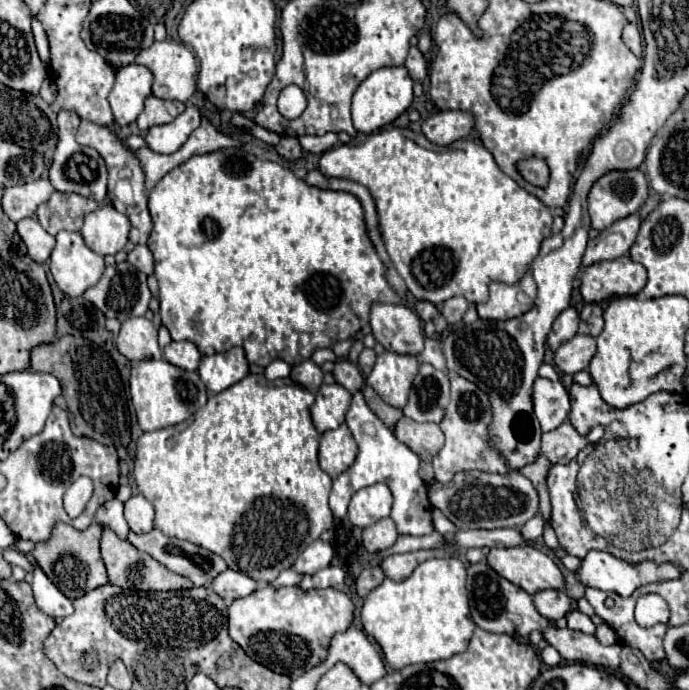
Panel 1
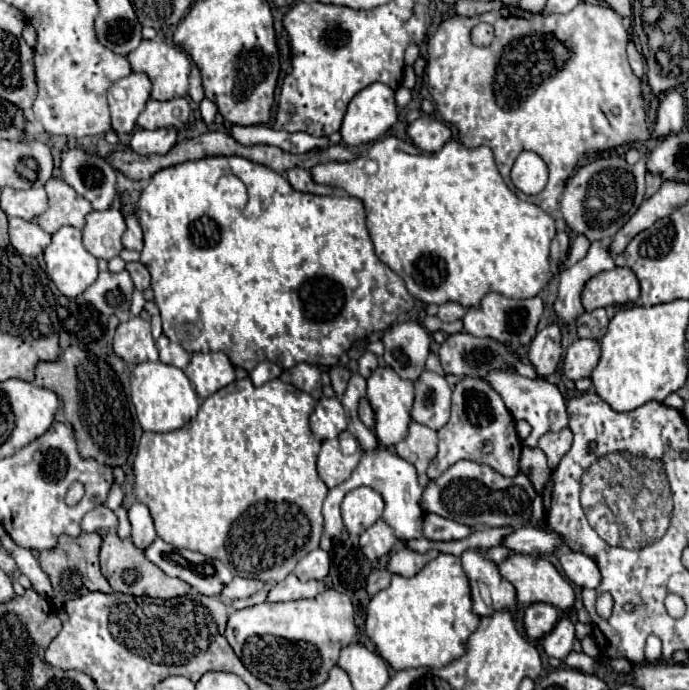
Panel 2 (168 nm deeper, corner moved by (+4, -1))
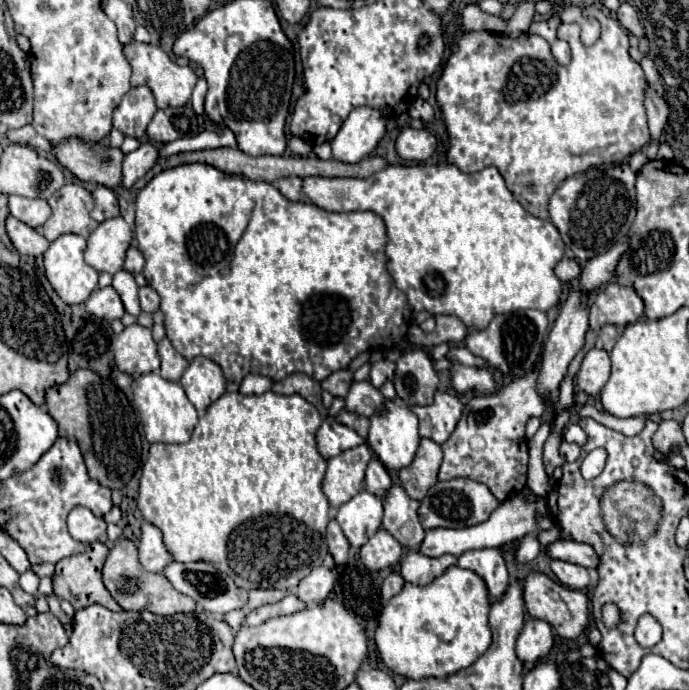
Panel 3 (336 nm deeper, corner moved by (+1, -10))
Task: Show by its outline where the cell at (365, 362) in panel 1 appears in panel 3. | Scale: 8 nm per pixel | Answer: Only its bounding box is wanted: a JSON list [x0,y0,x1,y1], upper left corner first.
[370,360,396,388]

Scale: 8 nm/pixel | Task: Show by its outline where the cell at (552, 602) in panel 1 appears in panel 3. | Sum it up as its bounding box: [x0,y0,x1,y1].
[516,618,552,670]

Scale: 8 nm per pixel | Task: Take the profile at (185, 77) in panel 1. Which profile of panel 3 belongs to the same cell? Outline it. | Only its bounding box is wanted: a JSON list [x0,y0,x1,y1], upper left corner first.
[124,40,196,108]

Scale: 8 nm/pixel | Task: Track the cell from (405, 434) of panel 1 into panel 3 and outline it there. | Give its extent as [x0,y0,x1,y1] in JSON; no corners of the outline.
[400,438,442,500]

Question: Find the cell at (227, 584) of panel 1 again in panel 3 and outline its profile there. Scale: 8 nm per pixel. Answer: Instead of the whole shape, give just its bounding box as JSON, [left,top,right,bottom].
[248,590,290,610]

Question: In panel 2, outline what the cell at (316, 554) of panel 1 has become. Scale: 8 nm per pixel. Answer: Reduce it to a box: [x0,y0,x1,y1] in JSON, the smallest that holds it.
[293,549,329,581]

